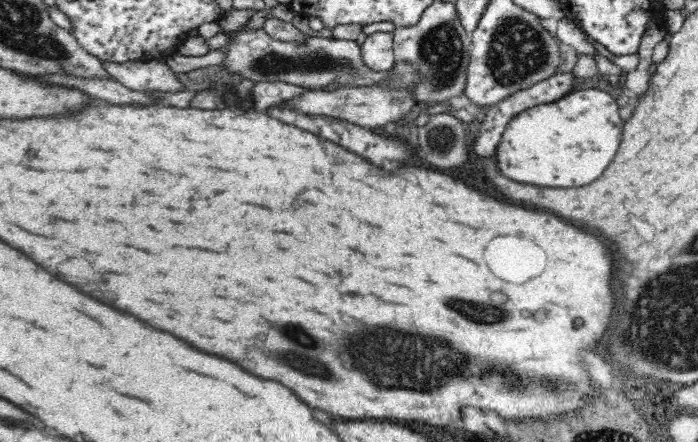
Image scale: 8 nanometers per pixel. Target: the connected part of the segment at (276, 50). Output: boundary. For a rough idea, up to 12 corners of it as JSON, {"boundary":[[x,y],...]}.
{"boundary":[[240,31],[224,66],[316,91],[387,82],[360,42]]}

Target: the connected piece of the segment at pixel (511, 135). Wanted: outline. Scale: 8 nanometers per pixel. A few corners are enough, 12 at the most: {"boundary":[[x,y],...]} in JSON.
{"boundary":[[574,90],[512,118],[516,182],[586,186],[622,140],[614,98]]}

